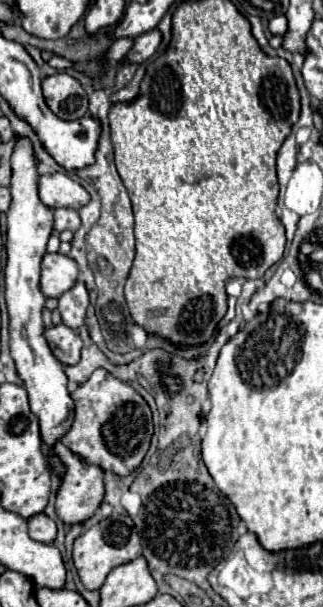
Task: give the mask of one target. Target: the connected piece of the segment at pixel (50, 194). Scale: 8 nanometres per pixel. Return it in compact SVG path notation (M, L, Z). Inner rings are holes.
M63 172L43 174L39 178L39 198L47 208L75 208L89 204L89 192Z

